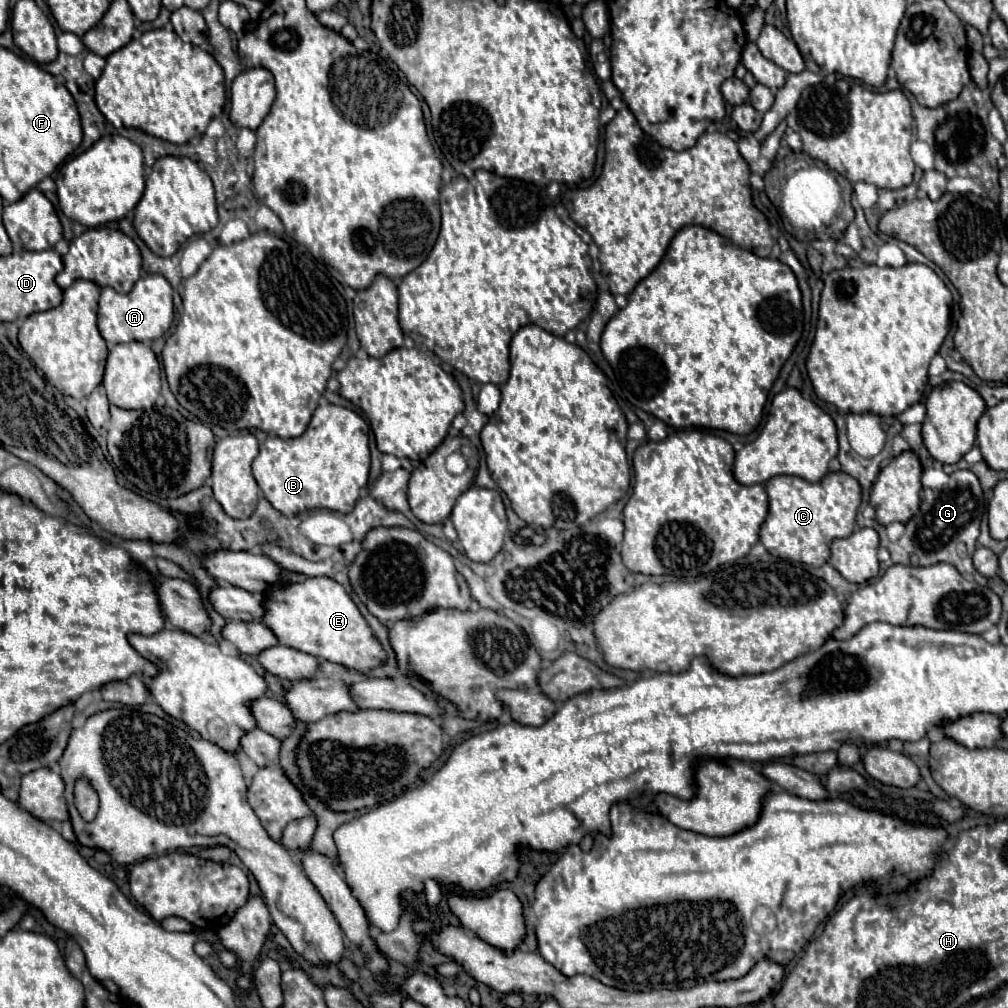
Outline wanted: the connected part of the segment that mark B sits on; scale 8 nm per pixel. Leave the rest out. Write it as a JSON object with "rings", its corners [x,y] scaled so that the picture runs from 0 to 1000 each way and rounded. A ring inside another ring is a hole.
{"rings":[[[318,401],[297,435],[281,437],[267,433],[251,456],[251,472],[273,506],[291,514],[301,506],[324,504],[346,510],[356,494],[356,486],[366,476],[366,423],[350,407]]]}

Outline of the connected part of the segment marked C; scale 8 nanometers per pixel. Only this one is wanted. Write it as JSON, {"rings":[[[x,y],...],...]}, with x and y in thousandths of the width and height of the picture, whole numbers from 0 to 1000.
{"rings":[[[822,468],[813,478],[801,478],[793,472],[769,472],[761,478],[761,490],[763,490],[763,510],[755,522],[755,540],[771,554],[781,554],[789,558],[797,558],[803,562],[816,562],[824,548],[822,540],[828,534],[844,532],[848,526],[848,510],[854,500],[854,482],[852,478],[838,470],[838,468]]]}

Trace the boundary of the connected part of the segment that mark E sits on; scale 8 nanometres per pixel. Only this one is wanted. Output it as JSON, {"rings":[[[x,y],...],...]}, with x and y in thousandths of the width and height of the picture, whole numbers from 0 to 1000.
{"rings":[[[307,573],[303,577],[289,577],[285,581],[275,579],[271,593],[263,595],[263,603],[265,607],[261,611],[261,619],[271,625],[281,641],[334,657],[360,671],[364,671],[384,651],[354,599],[348,595],[342,583],[328,573]]]}

